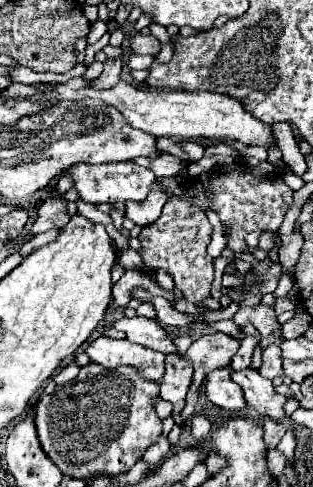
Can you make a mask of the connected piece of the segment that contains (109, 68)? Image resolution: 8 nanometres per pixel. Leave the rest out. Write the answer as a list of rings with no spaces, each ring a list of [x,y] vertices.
[[[107,58],[103,72],[97,78],[97,88],[113,88],[113,84],[117,84],[121,68],[123,68],[125,58]]]

